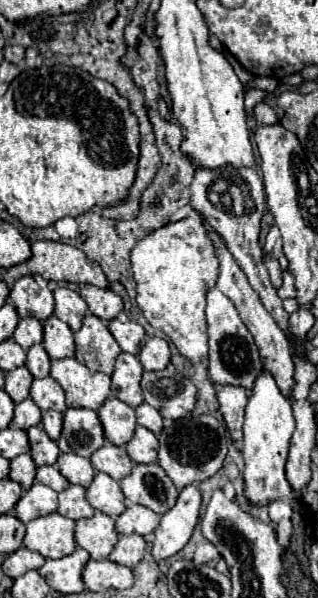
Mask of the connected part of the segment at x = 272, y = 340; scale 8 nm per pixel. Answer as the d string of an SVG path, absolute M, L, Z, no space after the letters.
M210 231L210 237L214 241L214 247L216 247L216 255L220 257L220 277L218 277L218 289L228 297L232 299L232 303L236 305L238 313L240 313L240 319L246 323L248 331L252 333L258 349L260 349L260 355L262 355L262 361L264 361L264 369L274 377L278 389L282 391L284 397L292 397L292 389L294 389L294 361L292 361L292 353L290 353L290 343L284 335L284 331L276 325L276 321L272 321L270 313L264 309L264 305L260 305L260 297L258 293L248 285L248 279L244 277L242 269L236 265L234 257L228 253L224 241L220 239L220 235L216 231Z

